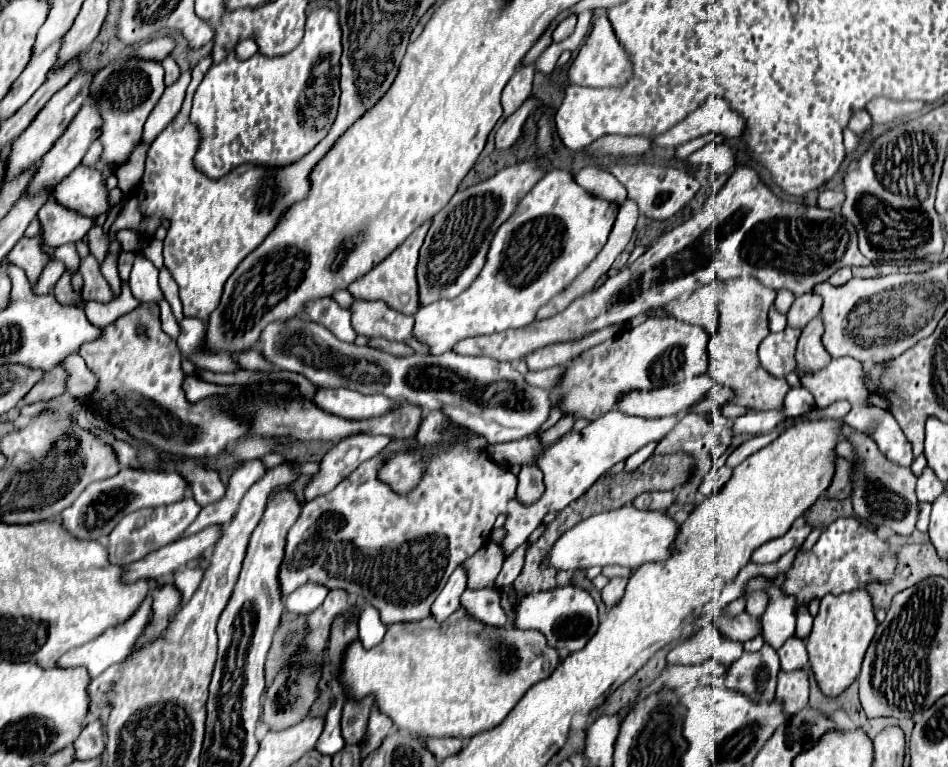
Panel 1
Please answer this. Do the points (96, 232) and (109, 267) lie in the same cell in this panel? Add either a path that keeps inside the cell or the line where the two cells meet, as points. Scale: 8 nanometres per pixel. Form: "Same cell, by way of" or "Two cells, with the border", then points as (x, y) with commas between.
Two cells, with the border (99, 265), (102, 265), (104, 263), (105, 257), (109, 256), (109, 245), (111, 244), (111, 239), (113, 237)

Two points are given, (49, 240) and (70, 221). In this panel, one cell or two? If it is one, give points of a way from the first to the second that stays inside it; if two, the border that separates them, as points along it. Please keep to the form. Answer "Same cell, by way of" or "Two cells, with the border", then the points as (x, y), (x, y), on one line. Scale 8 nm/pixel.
Same cell, by way of (61, 229)

